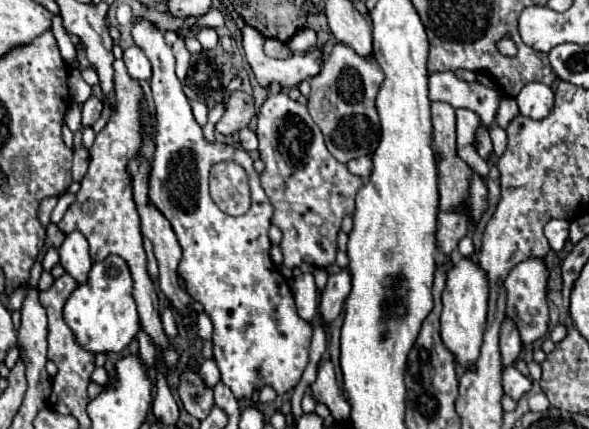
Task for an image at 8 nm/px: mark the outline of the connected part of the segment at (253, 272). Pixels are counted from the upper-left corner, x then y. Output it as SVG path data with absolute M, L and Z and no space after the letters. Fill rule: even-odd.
M140 19L132 27L132 37L136 45L146 53L146 57L152 63L152 95L156 103L156 151L152 157L152 173L150 173L150 185L152 185L152 203L172 225L178 243L182 247L182 259L178 265L178 275L184 279L188 295L202 303L204 313L210 317L214 325L212 333L212 351L214 361L222 373L222 383L228 385L238 401L248 401L256 389L272 387L278 395L286 395L290 389L296 387L300 381L310 357L310 339L312 339L312 325L304 321L294 303L294 295L290 291L288 281L282 277L282 273L276 269L276 265L270 259L270 219L272 219L272 205L266 197L260 175L256 173L250 155L244 149L218 143L218 141L206 141L202 135L202 127L196 123L192 115L192 107L188 97L182 91L182 83L178 81L174 73L174 55L172 49L166 45L164 35L148 21ZM220 161L236 161L240 163L250 179L250 191L252 191L252 207L242 217L230 217L226 213L220 213L218 205L212 201L208 193L208 171L214 163Z

